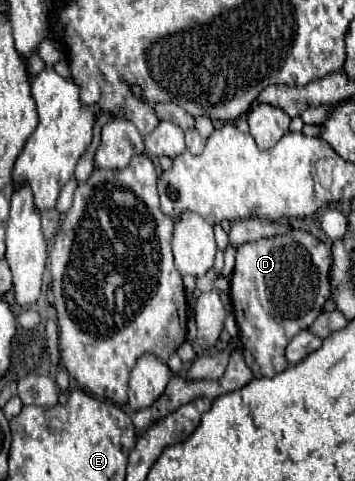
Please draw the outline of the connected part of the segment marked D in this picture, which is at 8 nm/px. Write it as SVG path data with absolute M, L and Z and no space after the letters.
M304 230L238 246L236 268L230 276L230 296L240 342L254 354L262 376L272 378L288 368L284 356L288 342L294 334L312 326L330 298L330 268L332 256L326 244Z

